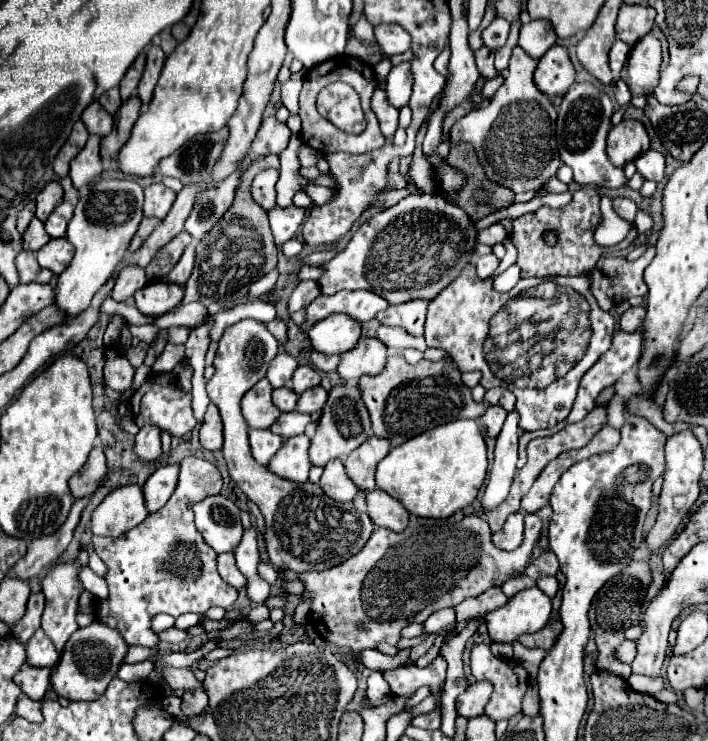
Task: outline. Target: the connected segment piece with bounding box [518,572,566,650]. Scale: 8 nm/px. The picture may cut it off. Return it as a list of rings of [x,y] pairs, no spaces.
[[[562,572],[556,574],[558,582],[560,582],[560,590],[558,594],[552,598],[552,616],[550,616],[550,622],[546,624],[544,630],[536,632],[536,634],[528,634],[528,636],[520,636],[518,642],[522,642],[526,648],[544,648],[544,650],[550,650],[552,644],[556,644],[560,632],[562,632],[562,622],[560,622],[560,604],[562,604],[562,588],[566,584],[566,576]]]

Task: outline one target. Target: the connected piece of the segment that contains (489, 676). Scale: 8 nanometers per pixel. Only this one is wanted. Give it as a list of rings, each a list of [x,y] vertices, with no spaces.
[[[486,644],[472,648],[472,674],[476,680],[490,680],[494,692],[486,704],[486,716],[492,720],[512,718],[520,712],[522,698],[528,690],[528,672],[512,658],[496,658]]]

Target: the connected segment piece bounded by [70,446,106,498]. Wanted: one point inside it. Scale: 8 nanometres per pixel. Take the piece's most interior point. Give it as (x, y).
(85, 481)

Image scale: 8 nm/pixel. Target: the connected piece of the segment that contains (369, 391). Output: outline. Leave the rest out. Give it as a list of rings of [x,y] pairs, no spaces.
[[[390,356],[386,368],[380,374],[360,378],[360,388],[366,408],[370,410],[374,434],[378,438],[390,440],[392,446],[400,446],[412,436],[454,420],[476,420],[486,412],[486,404],[476,402],[472,398],[472,390],[464,386],[452,356],[444,356],[436,362],[422,358],[414,366],[408,364],[402,356]]]

